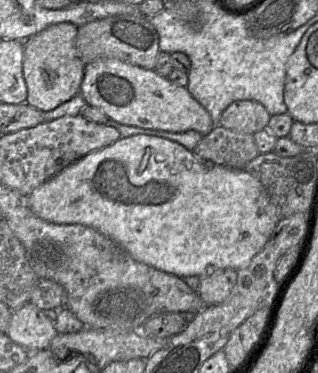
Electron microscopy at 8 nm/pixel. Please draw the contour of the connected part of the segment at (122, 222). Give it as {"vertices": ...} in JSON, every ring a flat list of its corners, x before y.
{"vertices":[[145,134,121,137,115,143,82,157,37,187,28,195,28,200,32,212,42,220,53,224,79,224,93,228,116,242,134,260,182,279,208,276,223,269,240,270,264,248,280,221,278,209,263,185,244,169,217,165,196,156,181,144]]}

